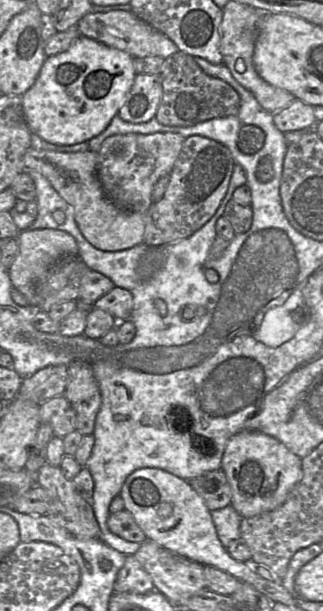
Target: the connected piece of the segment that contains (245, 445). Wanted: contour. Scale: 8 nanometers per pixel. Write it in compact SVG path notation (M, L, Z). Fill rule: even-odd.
M241 431L227 442L221 469L231 486L231 505L242 518L248 518L274 510L285 502L302 477L302 458L270 435Z

